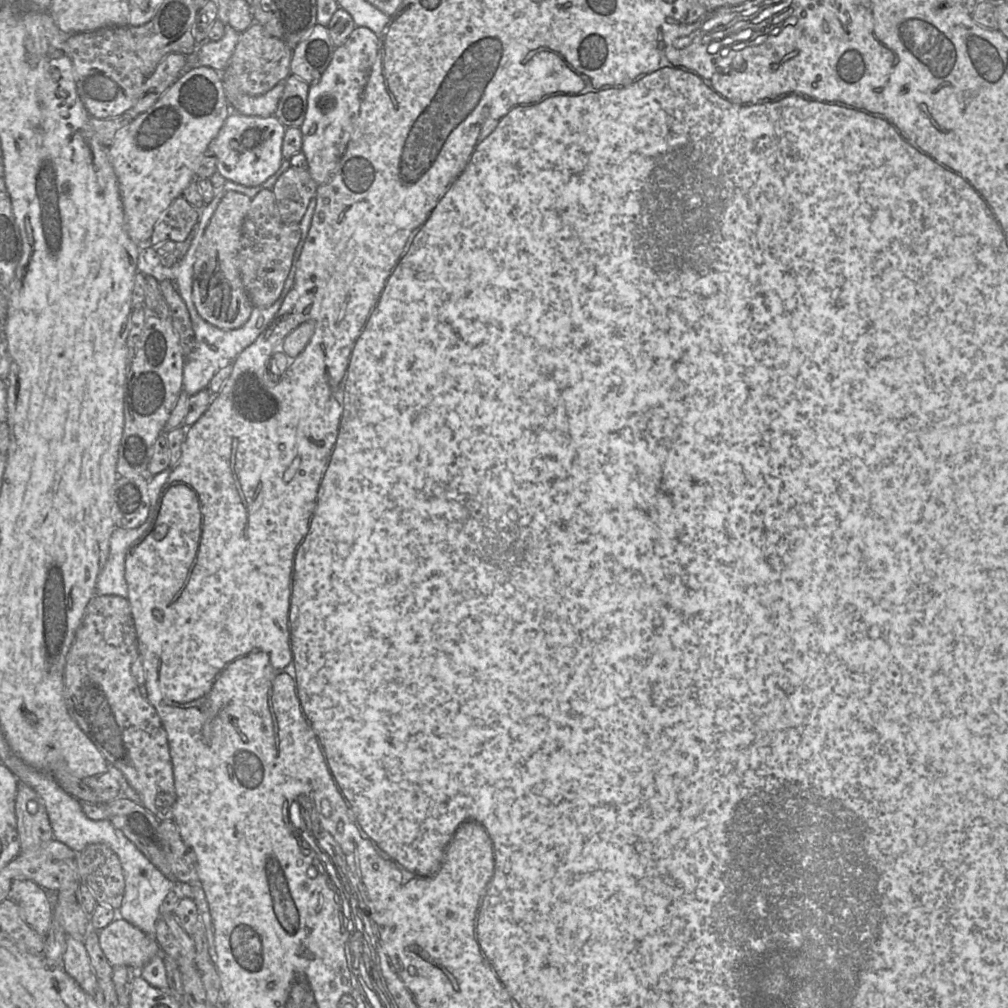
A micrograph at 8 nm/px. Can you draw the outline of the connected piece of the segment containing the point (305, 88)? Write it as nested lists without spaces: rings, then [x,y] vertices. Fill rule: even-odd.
[[[292,74],[284,83],[284,92],[274,115],[285,127],[301,127],[307,111],[310,85]]]

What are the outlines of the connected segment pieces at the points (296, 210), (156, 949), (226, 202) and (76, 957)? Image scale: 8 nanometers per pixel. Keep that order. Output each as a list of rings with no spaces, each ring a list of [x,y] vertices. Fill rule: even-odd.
[[[290,167],[277,179],[272,190],[283,223],[300,224],[317,187],[307,169]]]
[[[118,916],[105,928],[99,930],[98,937],[100,947],[112,967],[126,966],[139,971],[154,956],[160,954],[160,947],[154,937]]]
[[[226,192],[212,215],[196,251],[192,299],[201,318],[221,329],[240,328],[248,321],[254,307],[238,269],[242,227],[251,201],[251,198],[240,192]]]
[[[66,936],[66,950],[62,959],[62,967],[84,992],[94,996],[97,977],[90,964],[84,941]]]

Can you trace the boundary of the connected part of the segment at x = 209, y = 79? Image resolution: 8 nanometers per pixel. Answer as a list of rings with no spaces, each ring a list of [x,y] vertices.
[[[194,66],[186,69],[149,109],[116,133],[108,156],[117,177],[126,231],[139,247],[149,245],[154,227],[164,212],[196,179],[199,159],[218,135],[230,112],[221,73],[210,67]]]

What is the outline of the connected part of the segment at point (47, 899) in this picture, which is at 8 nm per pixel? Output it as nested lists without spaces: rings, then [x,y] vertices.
[[[14,880],[8,899],[13,900],[22,910],[27,924],[41,936],[46,936],[53,917],[52,894],[30,880]]]

